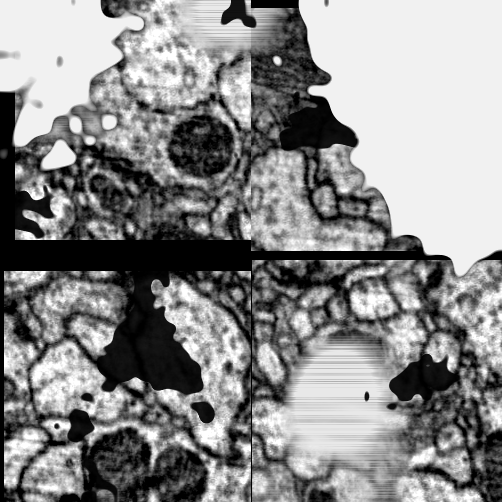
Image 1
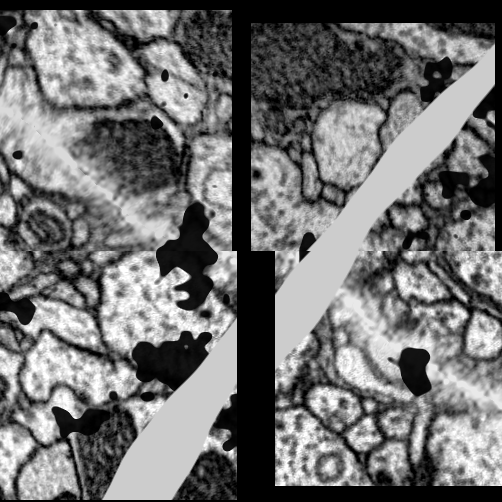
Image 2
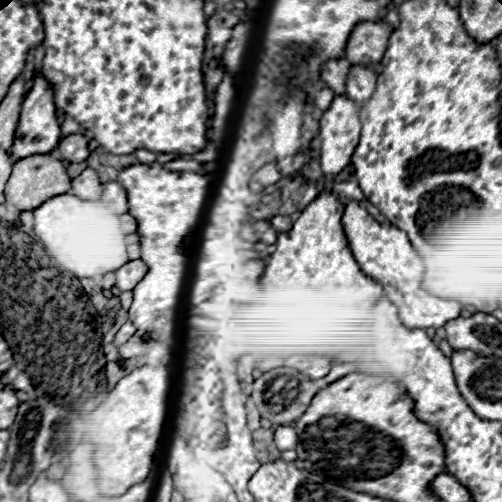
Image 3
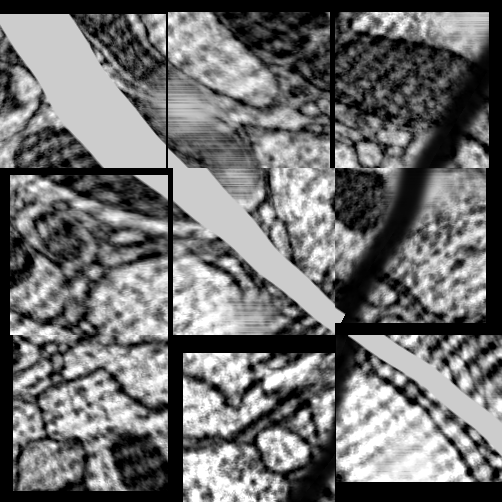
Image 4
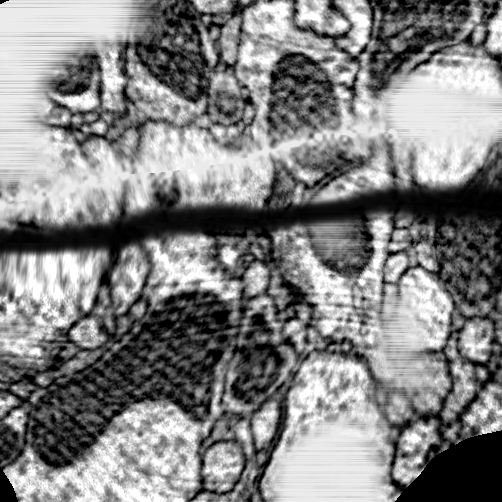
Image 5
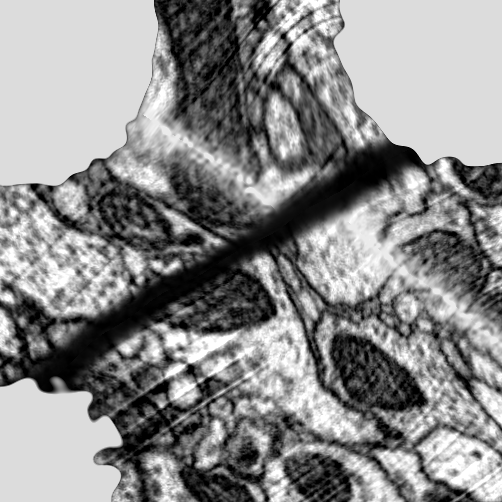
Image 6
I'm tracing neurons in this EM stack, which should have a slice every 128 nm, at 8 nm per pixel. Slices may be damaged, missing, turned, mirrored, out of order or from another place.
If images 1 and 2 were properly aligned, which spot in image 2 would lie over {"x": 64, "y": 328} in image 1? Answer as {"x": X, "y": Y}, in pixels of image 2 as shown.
{"x": 36, "y": 322}

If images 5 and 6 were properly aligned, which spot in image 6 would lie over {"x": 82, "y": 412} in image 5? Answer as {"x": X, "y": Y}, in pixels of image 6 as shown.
{"x": 184, "y": 13}

